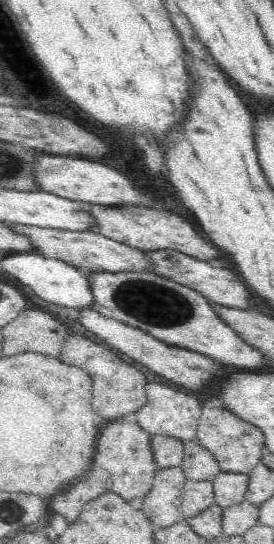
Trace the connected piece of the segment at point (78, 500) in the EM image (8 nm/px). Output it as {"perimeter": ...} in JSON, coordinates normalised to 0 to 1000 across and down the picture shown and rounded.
{"perimeter":[[[456,770],[383,785],[361,800],[354,836],[339,840],[325,869],[252,906],[223,906],[215,914],[197,914],[175,943],[223,943],[259,965],[310,925],[391,903],[431,906],[474,925],[518,919],[558,895],[562,879],[573,875],[566,842],[551,829],[551,798],[493,781],[493,776],[464,776]]]}

